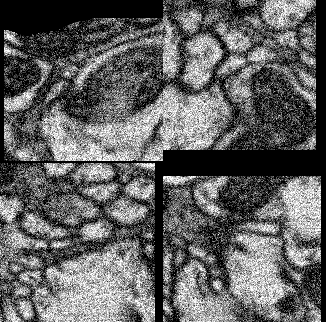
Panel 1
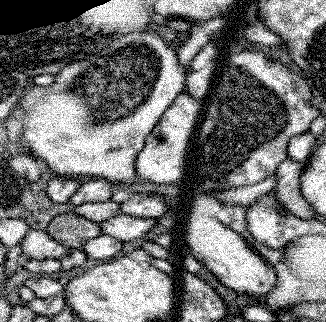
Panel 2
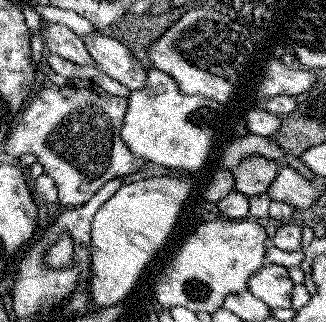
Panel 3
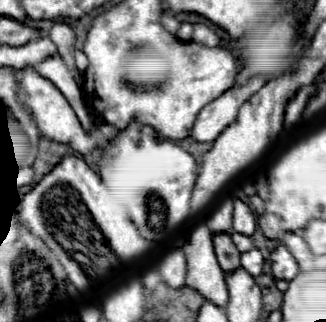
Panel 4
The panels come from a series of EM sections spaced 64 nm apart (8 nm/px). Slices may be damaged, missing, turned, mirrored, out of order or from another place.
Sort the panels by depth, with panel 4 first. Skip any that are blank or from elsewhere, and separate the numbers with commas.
4, 3, 2, 1

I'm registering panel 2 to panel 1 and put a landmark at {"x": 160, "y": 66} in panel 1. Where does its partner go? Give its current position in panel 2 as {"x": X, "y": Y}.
{"x": 143, "y": 65}

